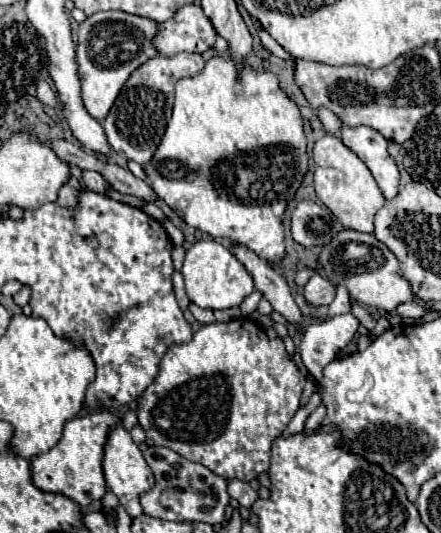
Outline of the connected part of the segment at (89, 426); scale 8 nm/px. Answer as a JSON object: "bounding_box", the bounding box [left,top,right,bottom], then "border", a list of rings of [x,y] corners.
{"bounding_box":[31,412,119,508],"border":[[[93,412],[81,418],[73,418],[65,424],[63,436],[47,454],[39,454],[31,458],[31,476],[33,484],[43,492],[63,494],[77,502],[81,508],[91,504],[93,500],[101,500],[107,492],[105,478],[101,470],[103,444],[107,440],[107,432],[119,420],[111,412]]]}

